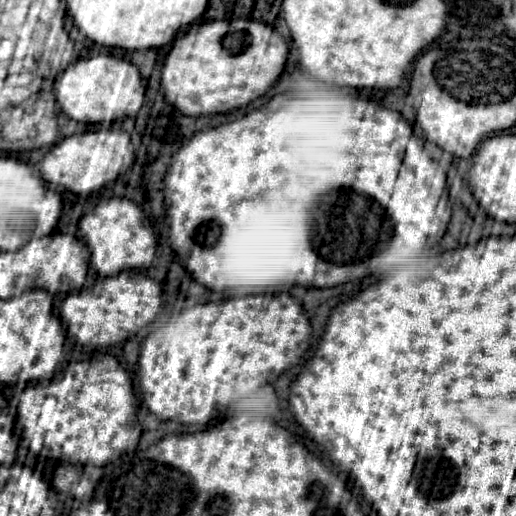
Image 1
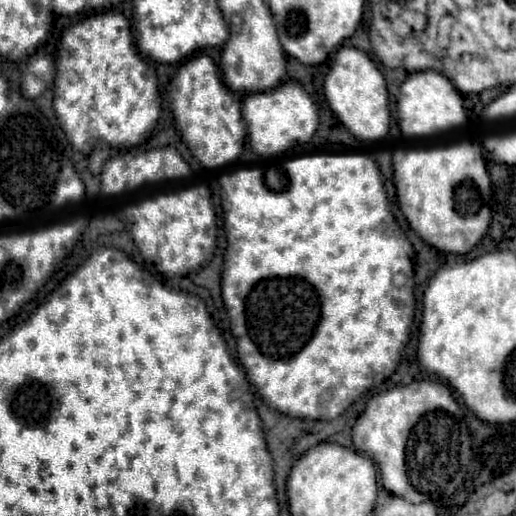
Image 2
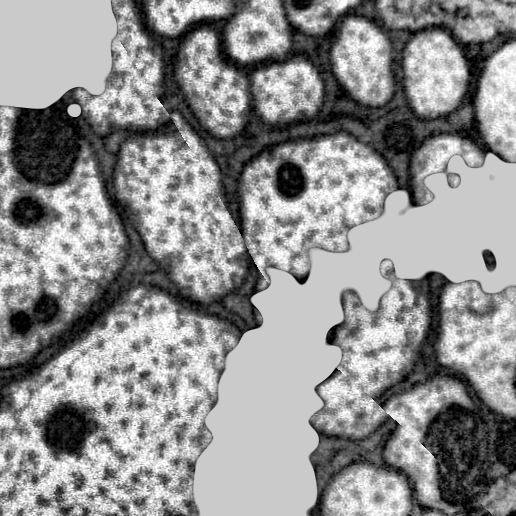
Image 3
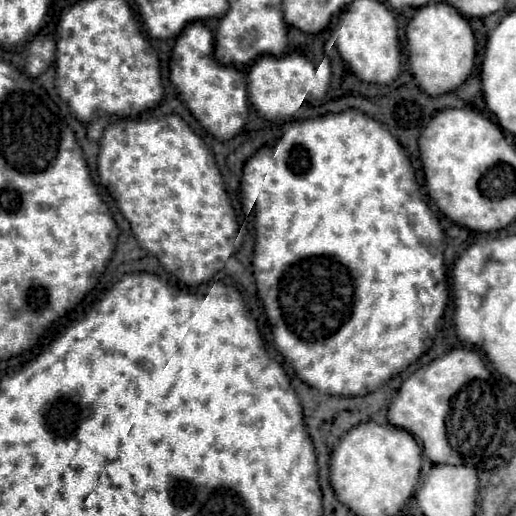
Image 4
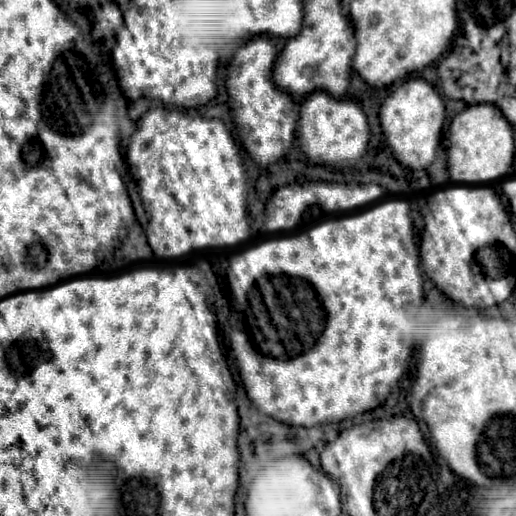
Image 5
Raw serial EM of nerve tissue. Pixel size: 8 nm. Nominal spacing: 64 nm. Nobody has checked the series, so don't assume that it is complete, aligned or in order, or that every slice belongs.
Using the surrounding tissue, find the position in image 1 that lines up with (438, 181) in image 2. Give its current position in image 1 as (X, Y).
(221, 70)

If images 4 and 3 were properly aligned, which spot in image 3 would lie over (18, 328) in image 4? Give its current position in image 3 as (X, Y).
(24, 337)

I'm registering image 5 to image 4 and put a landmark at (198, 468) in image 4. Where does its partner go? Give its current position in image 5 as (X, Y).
(125, 454)

